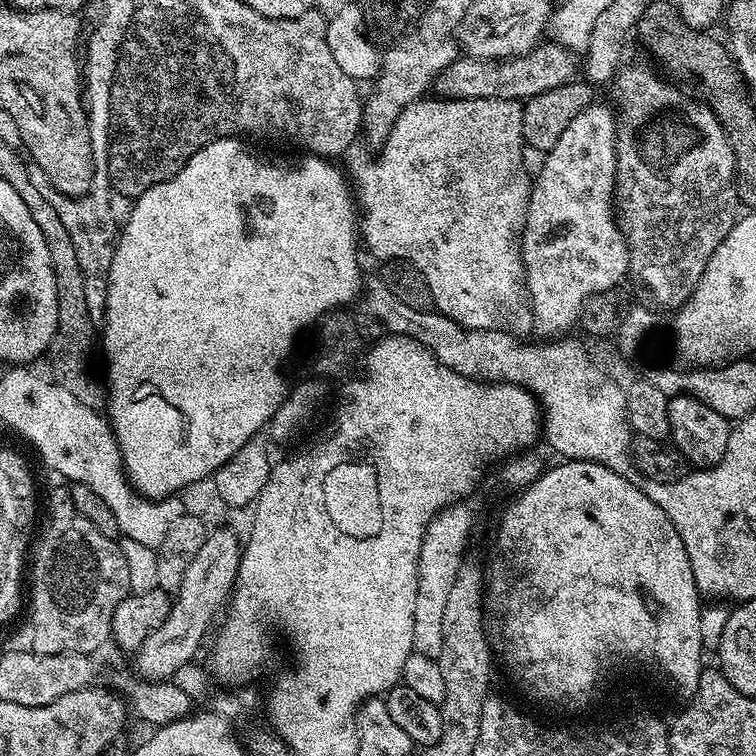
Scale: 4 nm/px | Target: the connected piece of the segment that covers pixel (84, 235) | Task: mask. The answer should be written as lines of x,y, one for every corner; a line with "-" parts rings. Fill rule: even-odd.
29,163
28,173
31,184
46,197
46,202
50,202
50,206
54,206
58,218
62,218
62,226
66,226
67,232
70,233
70,242
74,242
74,250
78,254
78,266
82,266
84,271
86,310
92,321
103,321
108,293
108,271
110,262
114,258
118,239
118,225
110,214
110,202
108,201
110,181
107,175
100,174
95,177
92,191
88,195
67,196
53,186
50,178
46,178
46,170
42,170
37,164

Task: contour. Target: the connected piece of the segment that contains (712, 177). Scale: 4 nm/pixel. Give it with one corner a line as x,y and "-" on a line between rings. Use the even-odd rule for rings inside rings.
621,63
619,70
616,72
616,79
610,85
613,104
611,104
611,107
614,109
614,121
616,123
614,219
628,247
628,270
633,277
636,275
635,283
644,287
657,305
660,303
664,308
675,310
681,308
694,294
694,290
702,278
702,270
706,270
706,262
710,262
714,250
718,250
718,246
724,241
726,234
730,234
730,230
737,222
738,211
736,212
736,207
741,207
742,201
736,190
736,159
734,158
732,144
724,133
720,120
712,113
711,108
703,99
695,100
694,97
687,96
678,85
663,80
648,64
628,63

